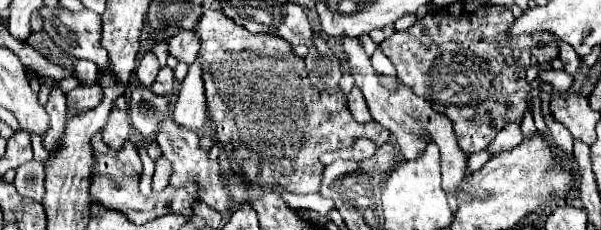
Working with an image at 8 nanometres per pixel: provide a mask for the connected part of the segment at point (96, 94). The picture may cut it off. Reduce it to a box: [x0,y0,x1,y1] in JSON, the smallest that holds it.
[70,84,104,112]

